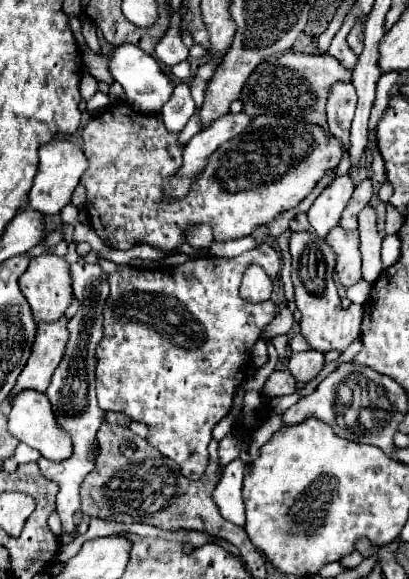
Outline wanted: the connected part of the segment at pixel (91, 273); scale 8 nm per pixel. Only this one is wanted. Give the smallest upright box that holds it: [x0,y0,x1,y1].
[39,263,109,533]

